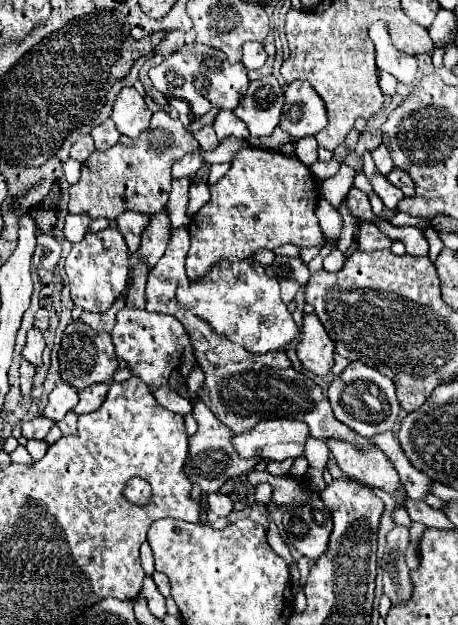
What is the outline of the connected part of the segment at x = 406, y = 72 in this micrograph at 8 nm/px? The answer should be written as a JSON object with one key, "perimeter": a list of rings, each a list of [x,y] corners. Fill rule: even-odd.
{"perimeter":[[[382,20],[370,24],[368,36],[376,48],[378,68],[394,74],[404,84],[410,84],[416,78],[416,58],[394,48],[390,34],[386,32],[386,24],[382,24]]]}

